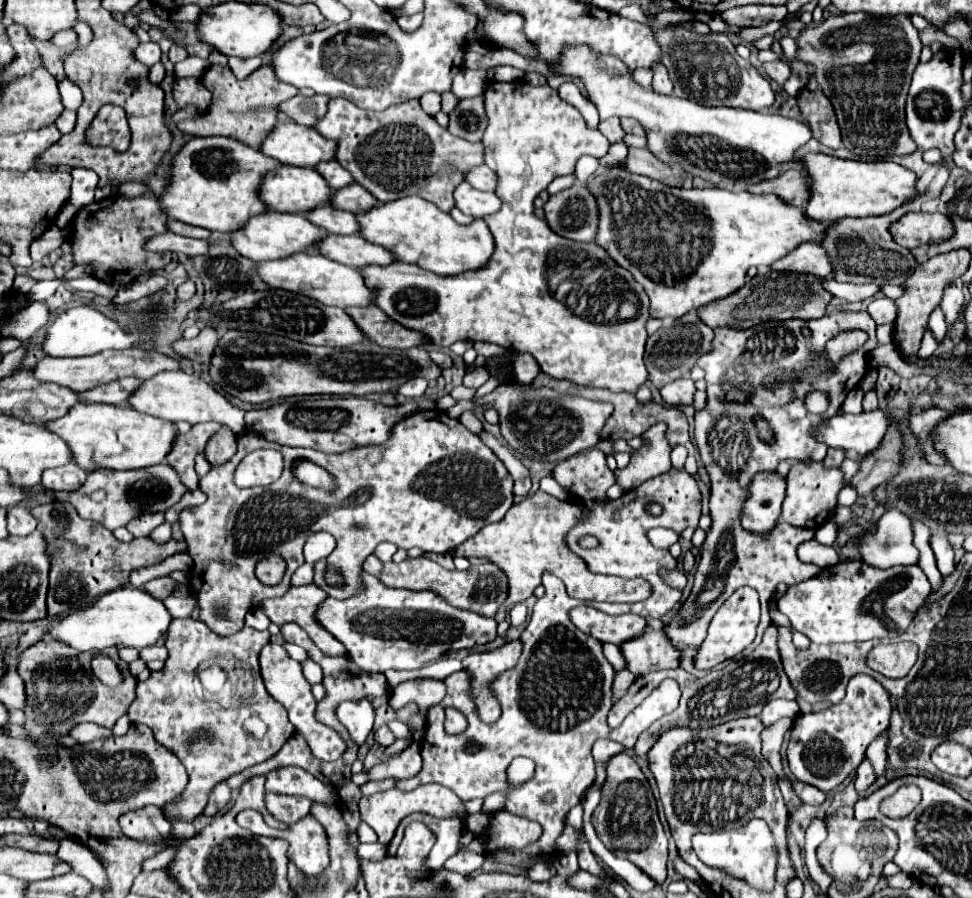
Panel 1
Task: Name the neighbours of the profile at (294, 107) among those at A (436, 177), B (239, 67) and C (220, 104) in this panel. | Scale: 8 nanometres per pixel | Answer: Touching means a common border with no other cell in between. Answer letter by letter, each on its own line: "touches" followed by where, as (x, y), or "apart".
A: touches (325, 112)
B: apart
C: touches (284, 101)

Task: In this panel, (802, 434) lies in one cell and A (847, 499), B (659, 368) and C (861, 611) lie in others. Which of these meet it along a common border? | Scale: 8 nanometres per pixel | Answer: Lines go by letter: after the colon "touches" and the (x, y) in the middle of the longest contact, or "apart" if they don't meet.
A: apart
B: touches (708, 350)
C: touches (806, 580)

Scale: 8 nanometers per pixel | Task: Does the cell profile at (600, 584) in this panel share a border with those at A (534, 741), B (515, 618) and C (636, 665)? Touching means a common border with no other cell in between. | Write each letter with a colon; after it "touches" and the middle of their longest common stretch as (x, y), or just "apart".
A: touches (563, 584)
B: touches (511, 607)
C: apart

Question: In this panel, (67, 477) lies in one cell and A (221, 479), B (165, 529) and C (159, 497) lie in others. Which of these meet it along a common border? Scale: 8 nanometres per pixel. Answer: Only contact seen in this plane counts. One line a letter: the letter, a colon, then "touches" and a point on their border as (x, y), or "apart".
A: apart
B: apart
C: touches (70, 490)

